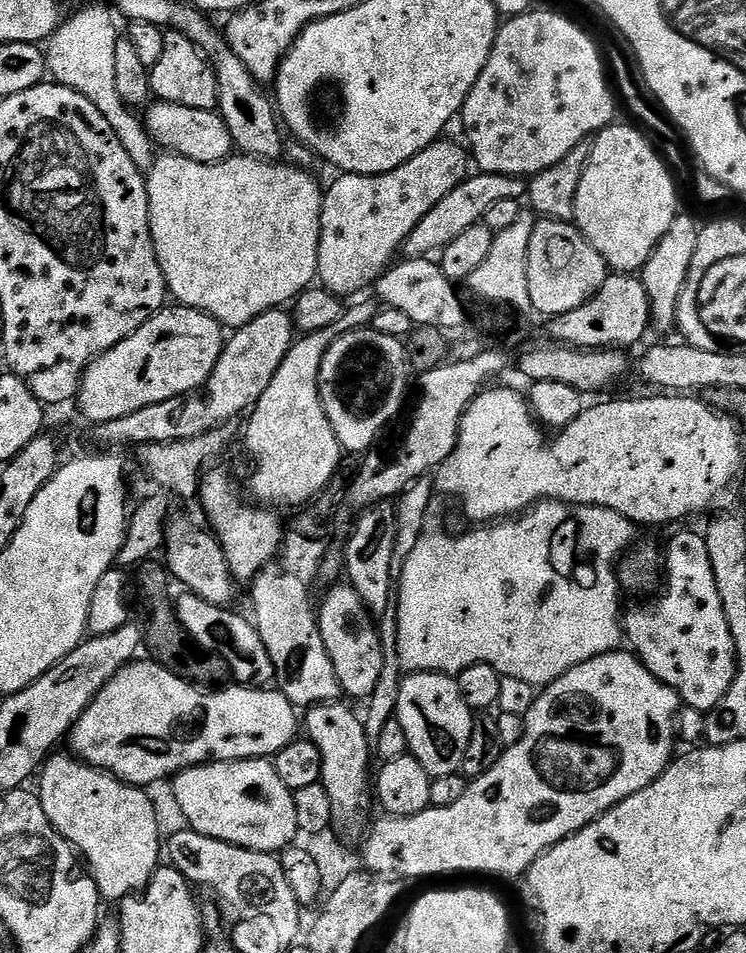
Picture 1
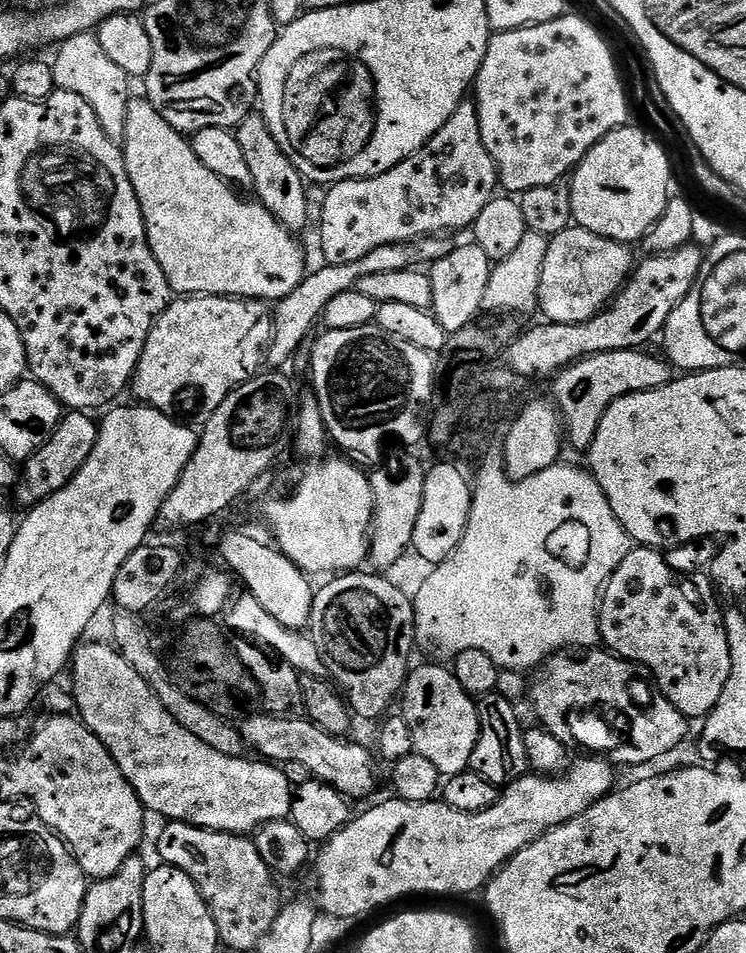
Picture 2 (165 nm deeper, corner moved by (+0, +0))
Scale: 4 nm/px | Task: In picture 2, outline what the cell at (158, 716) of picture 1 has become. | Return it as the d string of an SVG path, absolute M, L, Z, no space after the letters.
M249 715L242 724L245 745L249 749L256 748L257 757L280 766L286 762L299 762L301 766L306 766L311 779L334 786L334 790L338 790L353 801L360 800L375 790L377 761L373 753L371 751L368 753L362 745L347 744L349 742L347 739L332 736L307 718L260 715Z

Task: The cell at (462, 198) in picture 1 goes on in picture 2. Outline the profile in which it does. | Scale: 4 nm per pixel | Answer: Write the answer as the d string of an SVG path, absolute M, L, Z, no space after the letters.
M443 235L426 236L415 243L391 244L380 246L378 250L372 250L366 254L366 258L358 258L358 262L346 262L345 264L325 263L324 268L317 272L309 271L304 280L287 298L279 301L274 308L274 319L272 321L272 343L268 345L266 360L272 366L284 366L288 359L304 344L308 335L313 335L312 327L324 315L324 308L338 294L351 292L362 278L370 278L370 274L390 274L390 270L406 270L420 266L431 266L436 261L446 258L453 248L453 241Z

